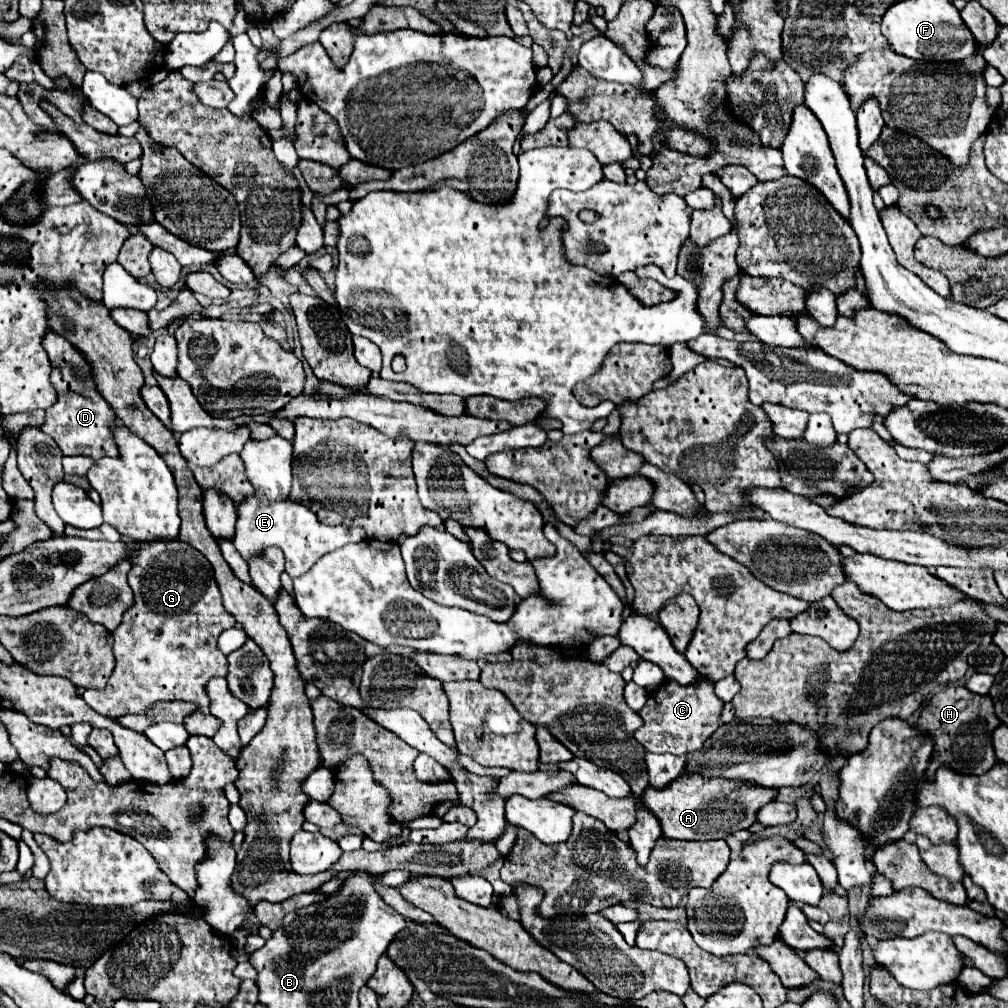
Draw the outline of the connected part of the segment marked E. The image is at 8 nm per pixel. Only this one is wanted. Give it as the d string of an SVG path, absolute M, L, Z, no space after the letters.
M278 435L256 441L248 439L242 453L240 453L248 481L254 485L256 493L248 497L244 503L238 505L238 523L236 535L232 543L242 553L244 559L262 553L268 545L278 545L286 557L286 573L290 577L304 575L322 555L344 547L346 543L356 543L366 539L364 529L360 527L330 527L316 519L316 515L300 503L290 501L290 487L292 487L292 441L286 441Z

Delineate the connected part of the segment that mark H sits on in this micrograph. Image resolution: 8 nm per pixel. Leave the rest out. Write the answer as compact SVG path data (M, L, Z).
M950 685L946 689L934 693L934 697L922 709L922 715L918 719L918 729L926 731L926 733L930 733L934 737L934 751L932 751L926 773L934 775L934 771L942 763L948 763L952 769L956 769L960 773L974 773L974 775L986 773L986 771L982 771L982 767L990 769L996 763L996 755L994 755L994 747L992 747L992 731L998 725L1000 725L1000 719L996 717L994 709L992 709L992 699L988 695L976 695L976 693L968 691L964 685Z

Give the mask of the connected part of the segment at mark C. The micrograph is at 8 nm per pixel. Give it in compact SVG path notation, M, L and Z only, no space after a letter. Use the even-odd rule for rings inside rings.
M702 675L696 685L676 685L676 681L664 681L662 687L648 695L646 705L640 709L644 725L636 731L636 741L640 741L652 753L686 755L698 751L720 727L722 707L724 703L714 695L714 681Z

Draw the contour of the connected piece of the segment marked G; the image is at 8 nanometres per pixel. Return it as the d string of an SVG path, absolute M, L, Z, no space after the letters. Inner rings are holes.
M180 539L144 545L130 555L130 563L132 571L128 573L128 583L134 591L134 607L124 613L120 629L112 633L116 667L102 691L84 691L84 701L100 715L112 719L128 713L144 713L158 701L188 701L206 713L208 693L204 693L204 685L212 677L224 677L228 671L228 661L218 651L216 639L236 623L220 601L220 589L212 577L212 565L200 551Z

